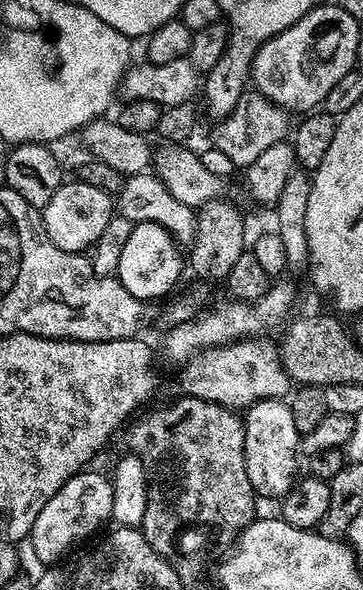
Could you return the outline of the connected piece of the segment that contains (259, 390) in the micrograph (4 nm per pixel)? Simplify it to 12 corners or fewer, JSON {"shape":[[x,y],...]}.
{"shape":[[268,338],[187,357],[180,392],[247,410],[287,397]]}

